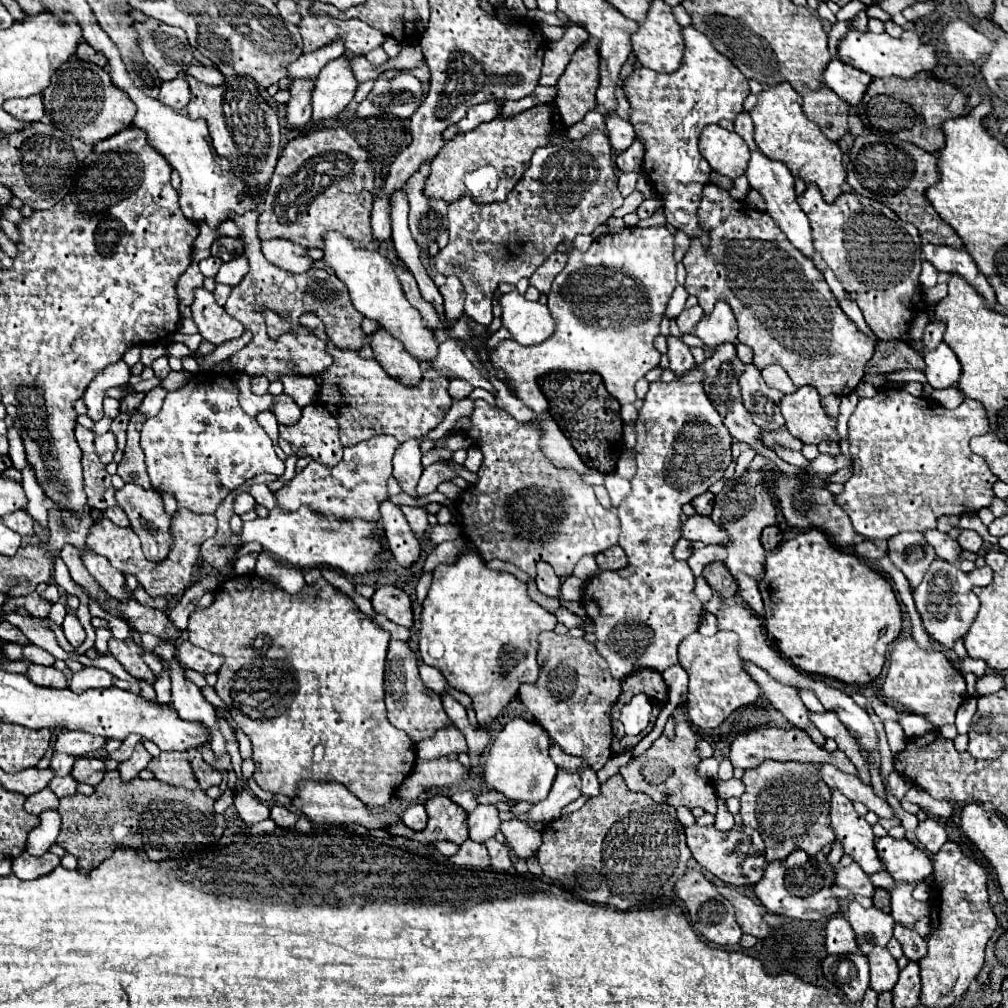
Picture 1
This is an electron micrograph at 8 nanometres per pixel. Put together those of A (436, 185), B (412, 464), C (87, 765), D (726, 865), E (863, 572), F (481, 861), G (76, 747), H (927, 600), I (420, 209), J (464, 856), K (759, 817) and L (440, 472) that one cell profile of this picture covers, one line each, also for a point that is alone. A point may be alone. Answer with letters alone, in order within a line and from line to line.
A
B
C
D
E
F J
G
H
I
K
L

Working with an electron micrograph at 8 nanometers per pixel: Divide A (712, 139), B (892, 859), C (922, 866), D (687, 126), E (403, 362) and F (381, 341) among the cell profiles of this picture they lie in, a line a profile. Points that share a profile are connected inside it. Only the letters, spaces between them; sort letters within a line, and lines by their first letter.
A
B C
D
E F

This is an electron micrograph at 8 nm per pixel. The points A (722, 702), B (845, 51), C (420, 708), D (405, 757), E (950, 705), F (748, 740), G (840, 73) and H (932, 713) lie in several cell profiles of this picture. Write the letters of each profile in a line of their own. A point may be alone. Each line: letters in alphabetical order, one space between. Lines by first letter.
A
B
C
D
E H
F
G

